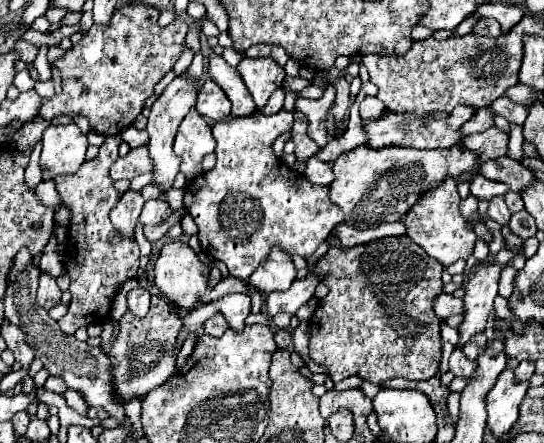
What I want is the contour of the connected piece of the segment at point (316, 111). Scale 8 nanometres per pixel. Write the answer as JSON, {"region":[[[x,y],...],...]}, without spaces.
{"region":[[[330,82],[320,100],[306,100],[306,98],[296,100],[296,110],[300,110],[306,116],[308,134],[314,136],[314,142],[318,142],[320,150],[330,142],[326,116],[328,116],[328,110],[332,108],[332,104],[334,104],[334,84],[330,84]]]}

